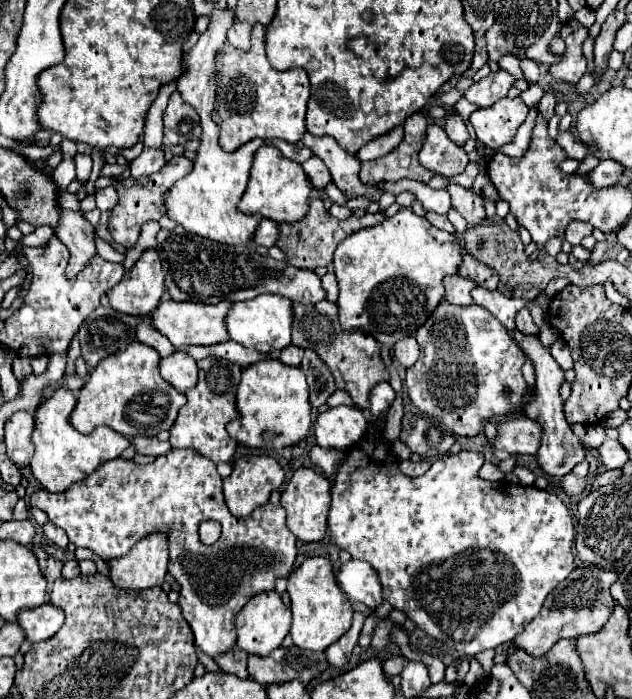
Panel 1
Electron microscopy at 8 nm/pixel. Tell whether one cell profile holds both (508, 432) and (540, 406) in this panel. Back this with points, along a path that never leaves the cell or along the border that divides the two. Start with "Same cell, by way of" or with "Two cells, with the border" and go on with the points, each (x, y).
Two cells, with the border (523, 417), (532, 419), (534, 422), (539, 423), (542, 429), (541, 446), (540, 449), (537, 451), (537, 454), (535, 455)

